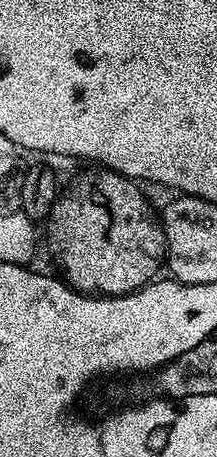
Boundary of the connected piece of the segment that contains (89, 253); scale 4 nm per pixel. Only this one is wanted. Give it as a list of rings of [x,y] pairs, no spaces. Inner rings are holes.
[[[89,168],[86,172],[78,173],[72,179],[69,191],[62,193],[53,210],[49,213],[47,225],[49,225],[49,246],[53,249],[53,254],[57,257],[57,262],[61,265],[60,273],[64,281],[68,282],[75,290],[80,290],[83,294],[95,294],[98,296],[116,296],[118,294],[132,294],[134,290],[140,290],[142,286],[148,286],[150,282],[158,277],[157,269],[162,269],[163,263],[167,258],[167,247],[165,244],[165,230],[161,226],[161,219],[158,211],[149,206],[147,199],[144,198],[138,183],[132,178],[125,178],[122,174],[116,174],[114,170],[108,168]]]

